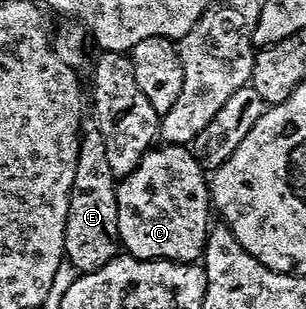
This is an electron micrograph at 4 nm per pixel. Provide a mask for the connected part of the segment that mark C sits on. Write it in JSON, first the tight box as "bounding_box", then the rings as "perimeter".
{"bounding_box":[116,144,212,264],"perimeter":[[[162,144],[161,146],[151,147],[150,151],[145,152],[130,176],[123,176],[116,184],[118,193],[116,194],[116,206],[118,207],[118,238],[121,247],[129,255],[137,260],[176,260],[179,264],[189,264],[201,261],[202,251],[206,248],[206,234],[211,227],[212,221],[212,201],[210,199],[210,186],[207,173],[199,166],[194,157],[193,151],[189,147],[181,144]]]}

